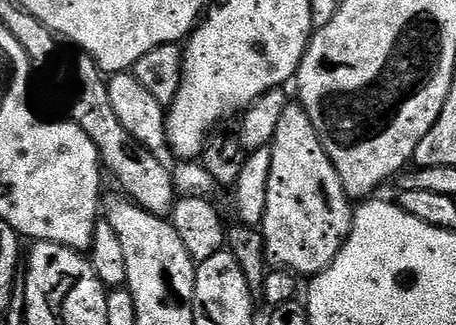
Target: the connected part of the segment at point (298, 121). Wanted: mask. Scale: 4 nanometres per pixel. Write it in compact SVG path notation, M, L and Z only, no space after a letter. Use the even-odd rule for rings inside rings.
M291 102L288 106L284 106L284 115L280 117L280 123L276 126L276 134L270 139L268 147L272 154L272 170L268 170L268 206L264 210L264 218L260 225L264 246L266 247L267 261L271 265L284 268L286 271L293 272L302 278L319 276L334 261L336 254L340 254L340 250L348 238L350 227L354 221L354 208L352 207L351 197L347 196L344 186L340 182L340 174L336 170L334 163L328 158L328 154L320 142L320 134L316 130L316 126L312 126L312 118L308 118L308 114L303 110L301 104Z

